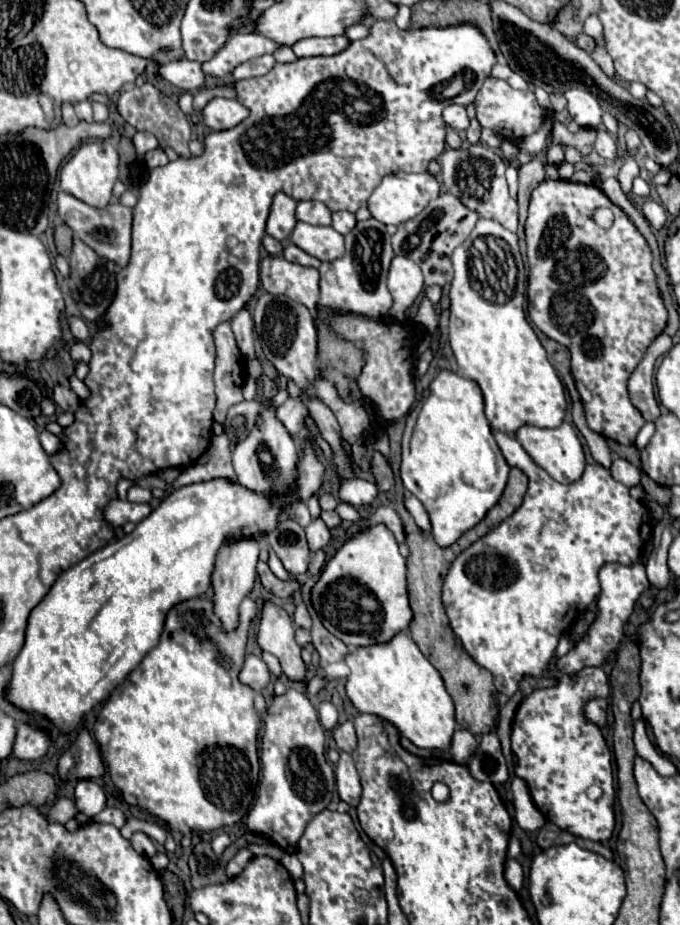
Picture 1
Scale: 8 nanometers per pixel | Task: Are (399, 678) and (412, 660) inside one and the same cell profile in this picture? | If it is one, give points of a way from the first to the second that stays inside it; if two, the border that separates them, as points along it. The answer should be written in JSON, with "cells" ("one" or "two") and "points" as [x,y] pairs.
{"cells":"one","points":[[404,669]]}

